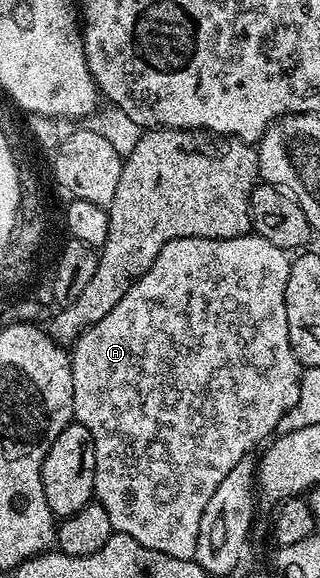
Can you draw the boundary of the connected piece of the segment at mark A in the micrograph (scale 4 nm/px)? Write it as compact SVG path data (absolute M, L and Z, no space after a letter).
M253 232L241 234L235 238L177 238L168 244L164 244L164 248L160 248L160 256L156 256L156 260L152 260L152 268L148 268L148 272L144 272L144 276L137 278L132 284L132 288L128 288L128 292L124 292L120 304L116 304L116 308L112 308L112 312L108 312L108 316L104 316L104 320L100 320L95 326L84 331L78 337L77 342L74 343L70 354L74 417L84 428L88 428L88 432L94 441L94 455L96 456L94 498L104 508L104 512L108 512L108 520L112 520L112 528L115 532L127 534L137 543L143 544L146 548L152 548L161 554L173 556L177 559L192 560L196 550L196 538L200 536L200 516L204 516L204 508L208 508L208 500L212 500L212 492L216 492L216 488L220 488L220 480L224 480L224 476L228 476L228 472L232 472L232 468L236 468L236 464L240 464L240 460L245 454L249 454L255 449L253 446L257 442L263 441L262 443L265 443L277 431L282 417L294 407L296 400L300 400L300 384L302 383L304 367L292 352L292 344L288 340L288 308L284 304L284 288L288 284L291 261L291 255L287 251L276 248L276 244L272 244L272 240L264 240Z

